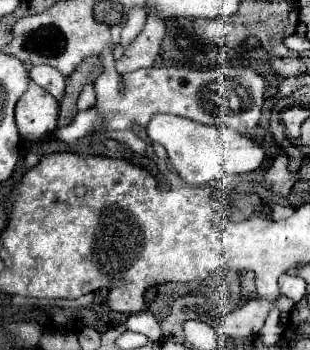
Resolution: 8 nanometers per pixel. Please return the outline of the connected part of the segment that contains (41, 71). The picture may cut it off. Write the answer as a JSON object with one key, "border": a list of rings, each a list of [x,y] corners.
{"border":[[[34,65],[30,69],[30,77],[32,81],[36,81],[40,87],[44,87],[56,101],[62,101],[64,97],[64,87],[66,87],[66,79],[62,73],[58,73],[54,67],[50,65]]]}

